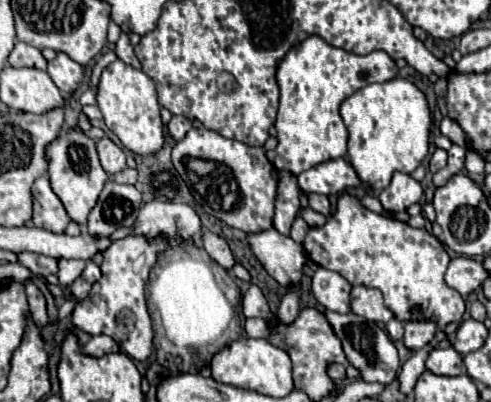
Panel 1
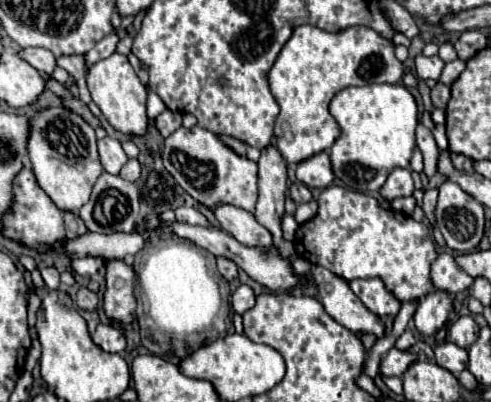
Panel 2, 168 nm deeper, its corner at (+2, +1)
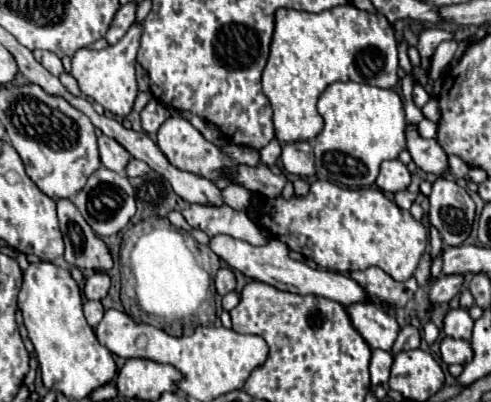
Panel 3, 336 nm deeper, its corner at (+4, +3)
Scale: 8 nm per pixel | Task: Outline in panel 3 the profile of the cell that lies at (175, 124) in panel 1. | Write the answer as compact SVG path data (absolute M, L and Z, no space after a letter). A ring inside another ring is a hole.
M150 99L148 105L142 109L140 119L142 119L142 127L146 133L156 133L158 127L170 117L170 109L166 105L162 105L158 99Z

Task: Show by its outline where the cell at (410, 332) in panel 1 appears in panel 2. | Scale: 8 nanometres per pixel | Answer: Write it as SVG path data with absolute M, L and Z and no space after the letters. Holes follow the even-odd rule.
M436 291L420 299L416 313L414 313L416 331L424 337L434 335L446 323L450 307L452 307L452 301L446 291Z

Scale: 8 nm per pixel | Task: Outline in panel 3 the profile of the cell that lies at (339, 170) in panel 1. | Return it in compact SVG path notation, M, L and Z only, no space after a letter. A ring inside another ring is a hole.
M296 141L296 143L284 143L280 161L284 169L298 177L310 177L314 175L314 153L312 145L308 141Z

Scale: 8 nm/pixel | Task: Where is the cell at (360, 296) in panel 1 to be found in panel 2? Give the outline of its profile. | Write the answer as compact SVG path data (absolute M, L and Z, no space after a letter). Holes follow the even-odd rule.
M354 279L350 281L350 289L358 295L364 307L378 317L394 317L400 309L400 301L386 291L380 279Z

